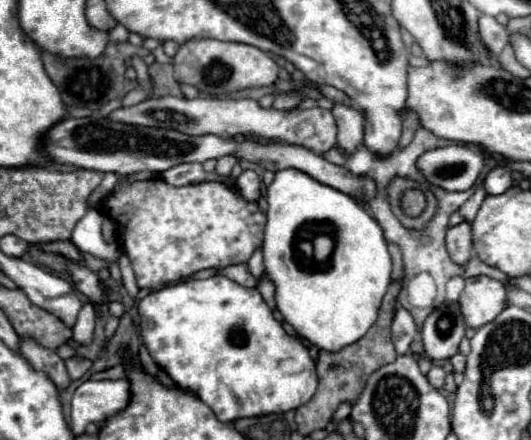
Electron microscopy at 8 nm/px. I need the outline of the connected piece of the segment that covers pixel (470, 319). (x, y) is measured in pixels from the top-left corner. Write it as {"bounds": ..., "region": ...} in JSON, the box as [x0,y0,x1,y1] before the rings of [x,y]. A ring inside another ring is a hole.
{"bounds":[459,277,507,329],"region":[[[469,277],[465,279],[465,289],[461,291],[459,305],[465,323],[473,329],[479,329],[493,321],[507,307],[507,291],[503,283],[491,277]]]}

